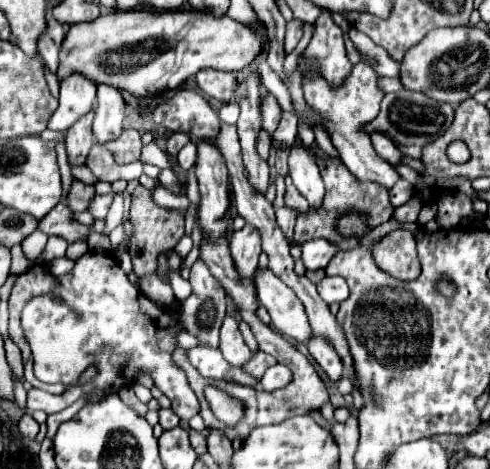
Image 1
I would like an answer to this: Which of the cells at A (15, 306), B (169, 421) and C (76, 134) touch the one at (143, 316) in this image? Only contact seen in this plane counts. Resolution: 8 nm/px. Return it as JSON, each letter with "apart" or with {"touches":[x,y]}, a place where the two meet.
{"A":{"touches":[30,350]},"B":{"touches":[175,413]},"C":"apart"}

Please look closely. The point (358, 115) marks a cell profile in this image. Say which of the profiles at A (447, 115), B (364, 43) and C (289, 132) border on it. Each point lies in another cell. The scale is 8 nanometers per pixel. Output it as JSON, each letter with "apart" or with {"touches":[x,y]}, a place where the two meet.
{"A":{"touches":[372,118]},"B":{"touches":[372,65]},"C":"apart"}

